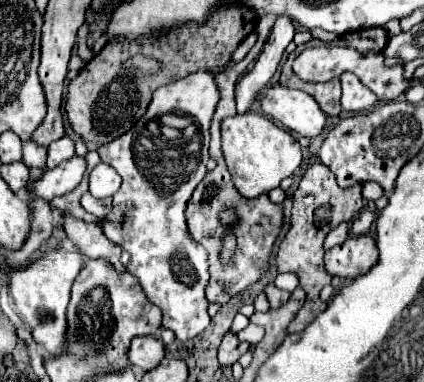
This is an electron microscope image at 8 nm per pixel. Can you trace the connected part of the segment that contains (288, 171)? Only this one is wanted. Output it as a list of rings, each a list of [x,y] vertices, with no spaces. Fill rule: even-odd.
[[[244,113],[222,121],[222,153],[232,173],[232,181],[242,197],[258,197],[280,187],[280,181],[290,177],[302,163],[300,143],[264,115]]]

